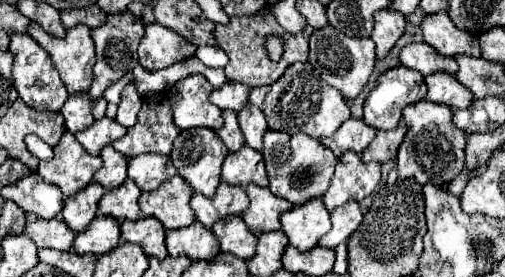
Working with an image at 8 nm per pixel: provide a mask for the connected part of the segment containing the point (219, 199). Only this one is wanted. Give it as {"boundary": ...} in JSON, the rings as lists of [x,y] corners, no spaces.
{"boundary":[[[222,182],[214,198],[194,194],[194,198],[190,200],[190,206],[196,214],[196,220],[202,222],[206,228],[212,228],[212,224],[218,220],[224,220],[228,216],[242,216],[248,206],[248,196],[244,188],[226,186]]]}

